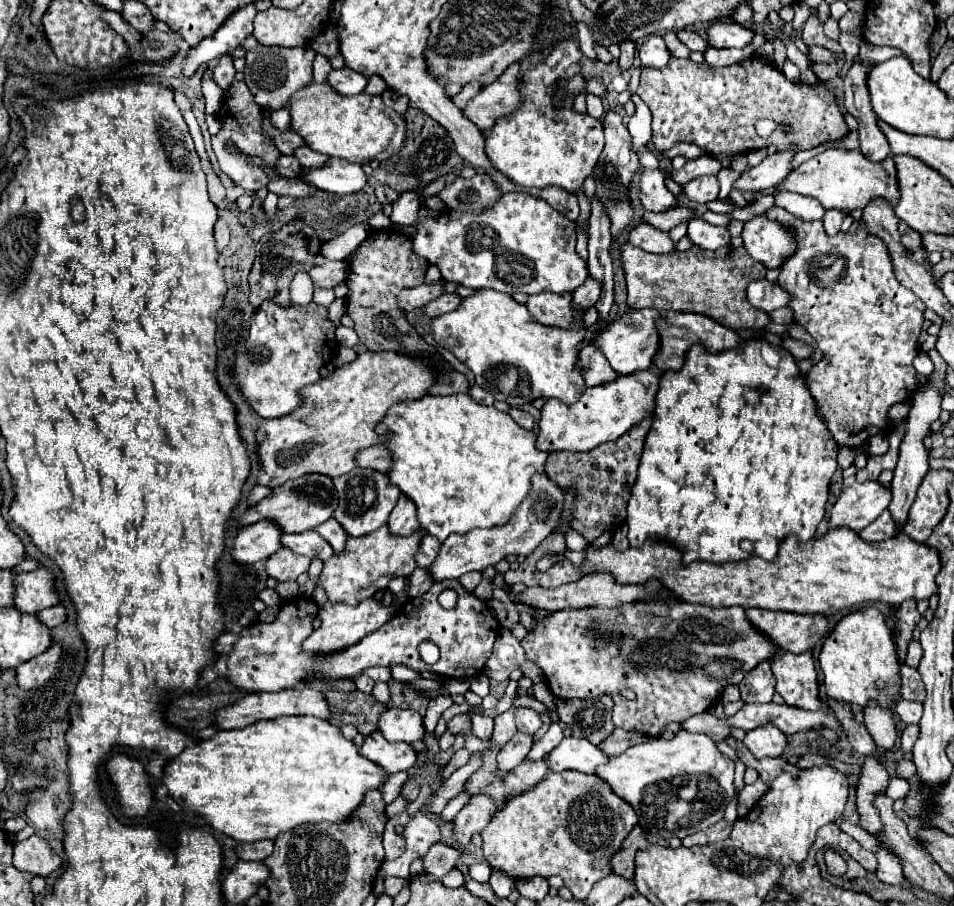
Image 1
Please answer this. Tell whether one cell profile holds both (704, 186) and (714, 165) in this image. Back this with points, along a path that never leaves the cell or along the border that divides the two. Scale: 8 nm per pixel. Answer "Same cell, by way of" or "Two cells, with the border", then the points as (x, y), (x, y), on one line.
Two cells, with the border (683, 186), (686, 183), (688, 183), (688, 181), (696, 179), (696, 177), (716, 176)

